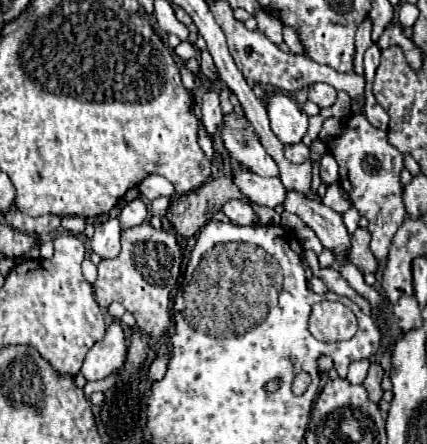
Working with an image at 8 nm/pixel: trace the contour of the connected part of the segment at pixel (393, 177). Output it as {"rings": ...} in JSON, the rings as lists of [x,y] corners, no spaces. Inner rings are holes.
{"rings":[[[363,112],[349,114],[339,136],[329,140],[329,154],[339,164],[339,184],[349,196],[351,204],[359,210],[361,216],[369,220],[371,232],[371,250],[379,262],[387,260],[387,252],[397,228],[403,224],[405,206],[403,206],[403,188],[401,188],[401,170],[403,154],[389,144],[387,134],[369,124]]]}

